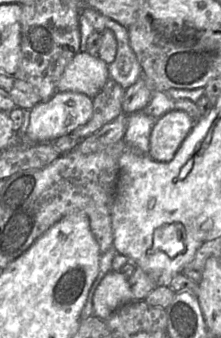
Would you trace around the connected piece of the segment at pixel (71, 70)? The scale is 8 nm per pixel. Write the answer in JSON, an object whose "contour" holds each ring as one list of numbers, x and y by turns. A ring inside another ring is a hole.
{"contour":[[79,52,66,66,57,92,73,91,93,98,109,80,108,65,97,55]]}

